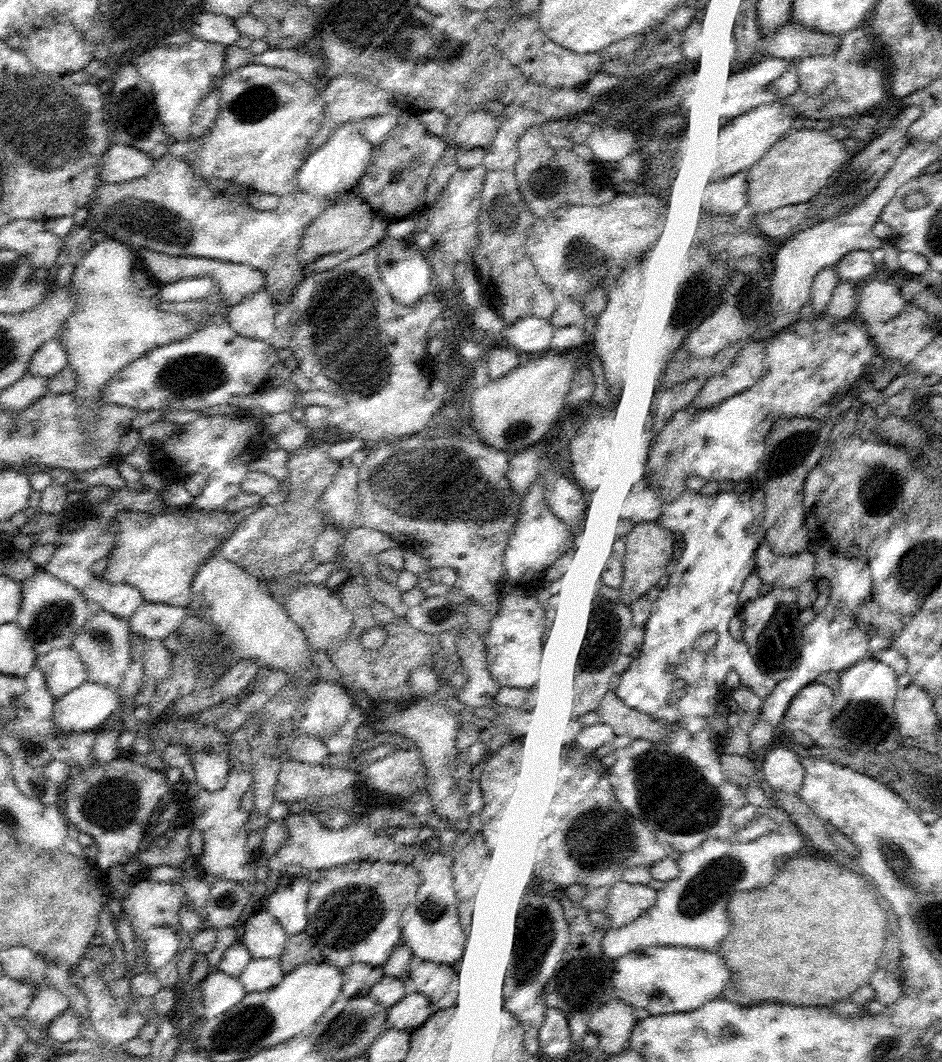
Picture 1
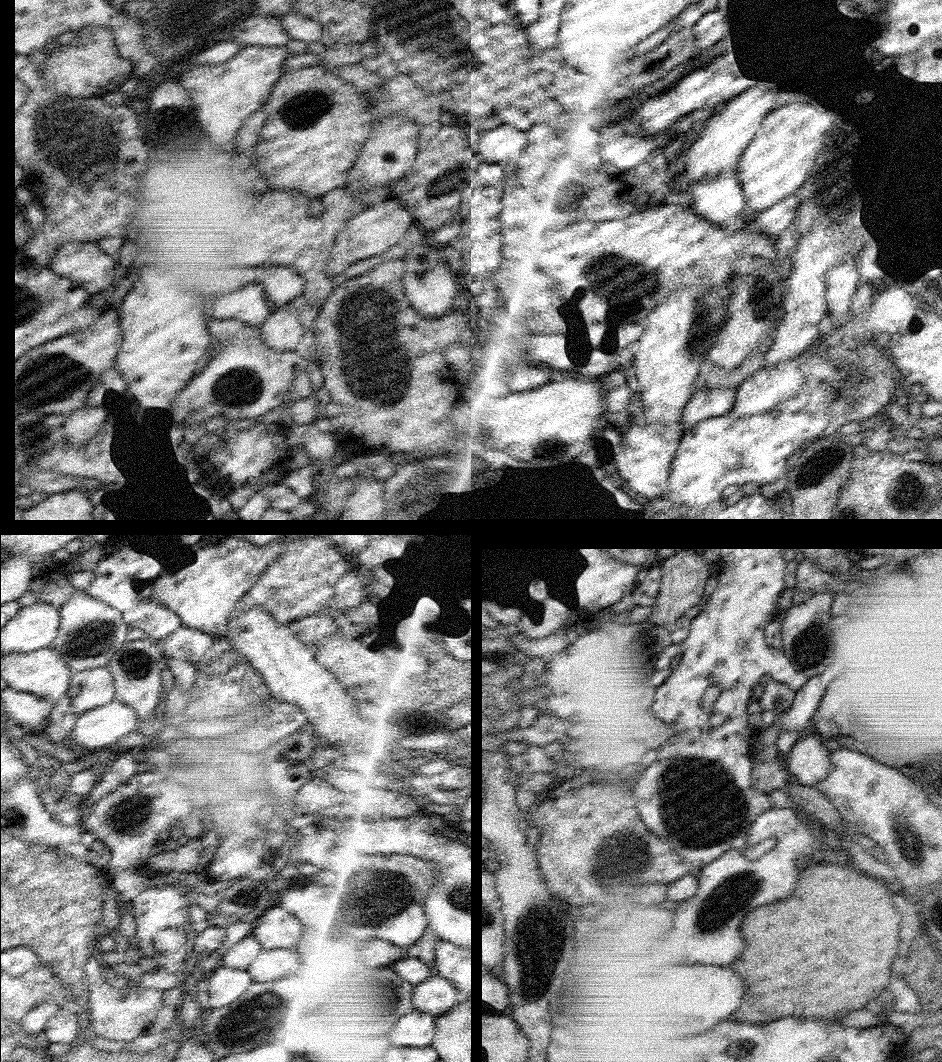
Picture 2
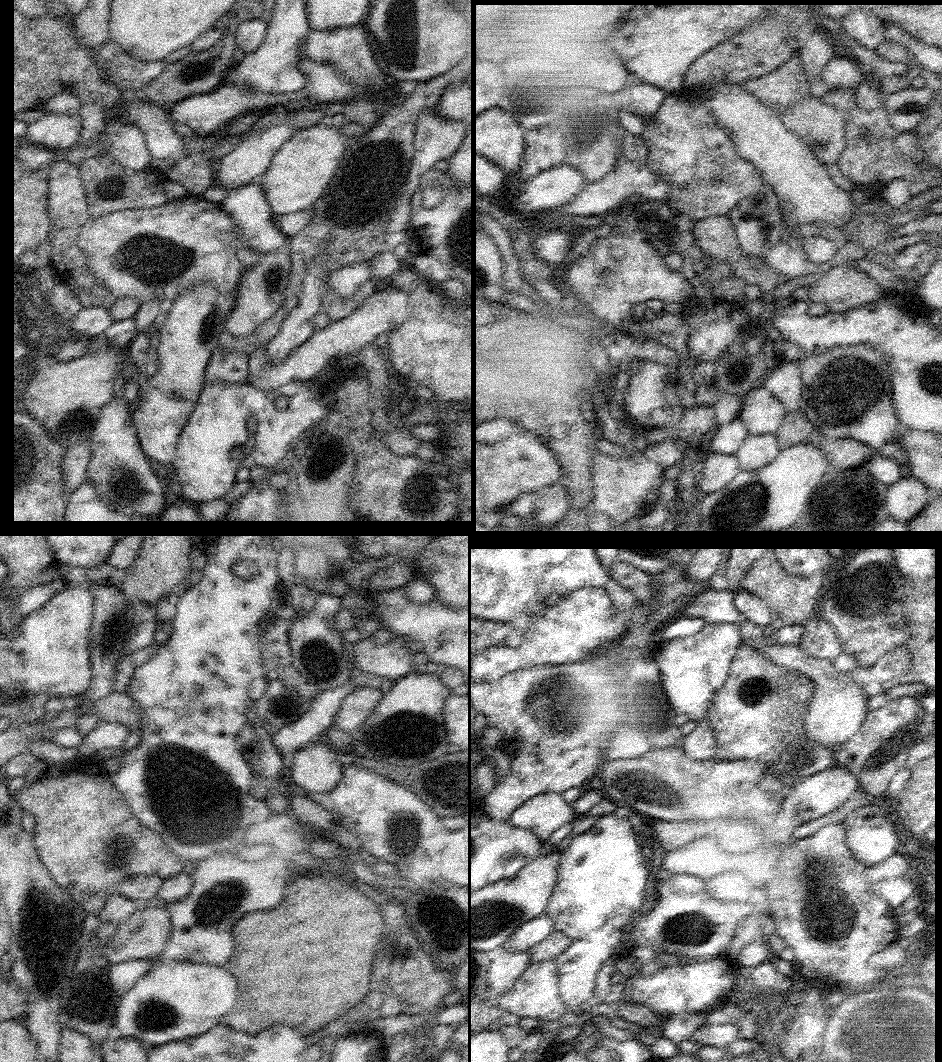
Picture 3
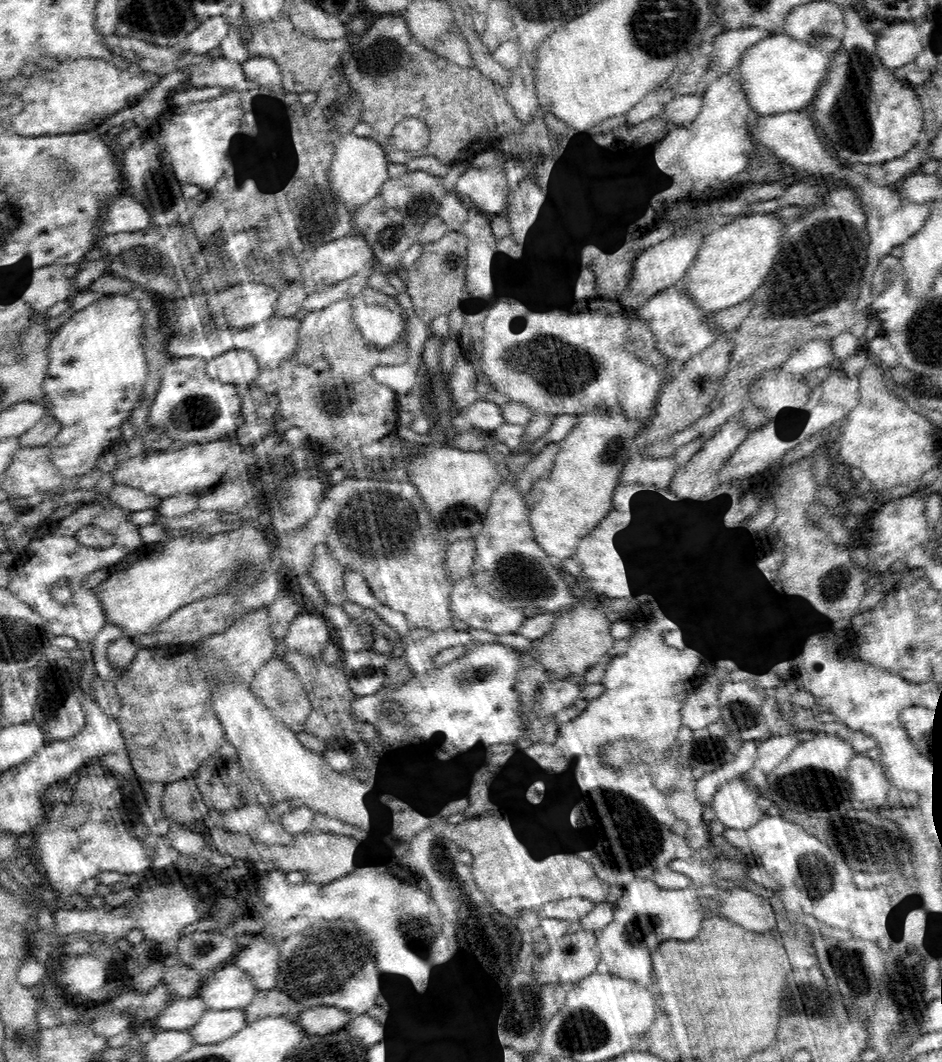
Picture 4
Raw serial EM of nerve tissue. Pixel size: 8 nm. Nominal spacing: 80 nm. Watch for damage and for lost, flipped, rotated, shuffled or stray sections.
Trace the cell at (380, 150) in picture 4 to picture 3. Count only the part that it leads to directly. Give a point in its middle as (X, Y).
(839, 709)

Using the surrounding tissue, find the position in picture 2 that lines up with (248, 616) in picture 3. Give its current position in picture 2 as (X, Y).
(753, 622)

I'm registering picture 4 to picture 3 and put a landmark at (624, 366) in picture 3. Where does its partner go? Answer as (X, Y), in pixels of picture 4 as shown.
(69, 945)

